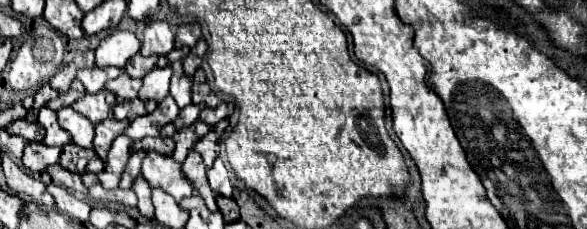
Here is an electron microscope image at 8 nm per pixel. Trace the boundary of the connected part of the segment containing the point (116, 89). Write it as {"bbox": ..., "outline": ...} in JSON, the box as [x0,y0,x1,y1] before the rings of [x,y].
{"bbox":[106,75,140,101],"outline":[[[120,75],[120,77],[116,77],[116,79],[112,79],[112,81],[108,81],[106,83],[106,89],[108,91],[112,91],[120,101],[122,99],[136,99],[138,97],[138,89],[140,89],[140,81],[138,79],[132,79],[130,75]]]}

